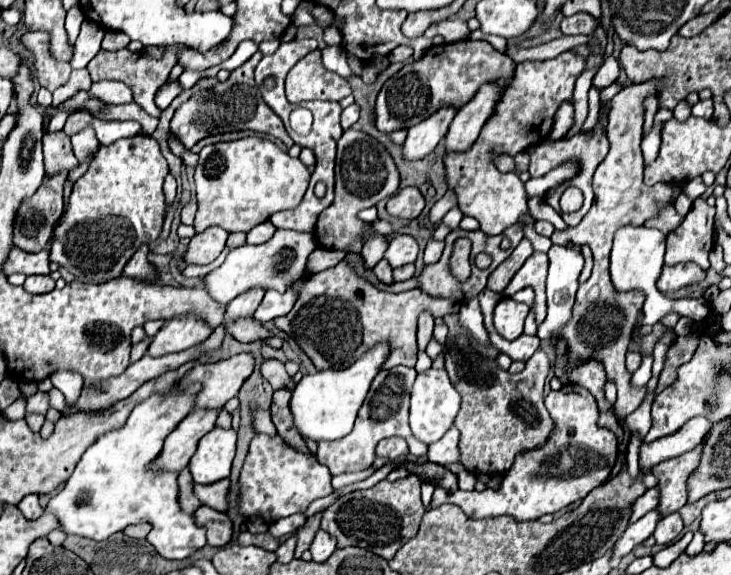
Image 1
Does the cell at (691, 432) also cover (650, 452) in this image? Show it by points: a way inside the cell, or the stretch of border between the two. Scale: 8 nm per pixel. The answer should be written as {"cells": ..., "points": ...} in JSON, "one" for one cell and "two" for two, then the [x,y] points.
{"cells":"one","points":[[671,445]]}

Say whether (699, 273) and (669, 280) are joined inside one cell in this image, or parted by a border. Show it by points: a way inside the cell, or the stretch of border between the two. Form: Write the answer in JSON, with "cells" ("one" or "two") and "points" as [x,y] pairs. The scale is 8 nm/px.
{"cells":"one","points":[[684,276]]}

